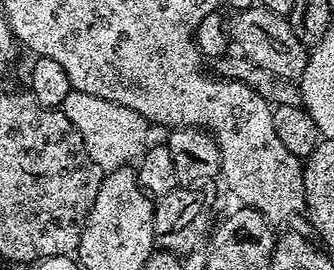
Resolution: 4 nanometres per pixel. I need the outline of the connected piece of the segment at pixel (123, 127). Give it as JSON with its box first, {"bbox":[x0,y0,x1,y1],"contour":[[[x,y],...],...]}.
{"bbox":[62,91,148,170],"contour":[[[71,91],[64,98],[62,113],[72,122],[72,126],[84,138],[84,146],[88,154],[104,170],[113,170],[129,165],[130,159],[141,157],[147,147],[146,128],[148,121],[140,114],[128,110],[128,106],[120,106],[116,102],[108,102],[104,98],[96,98],[92,94]]]}

